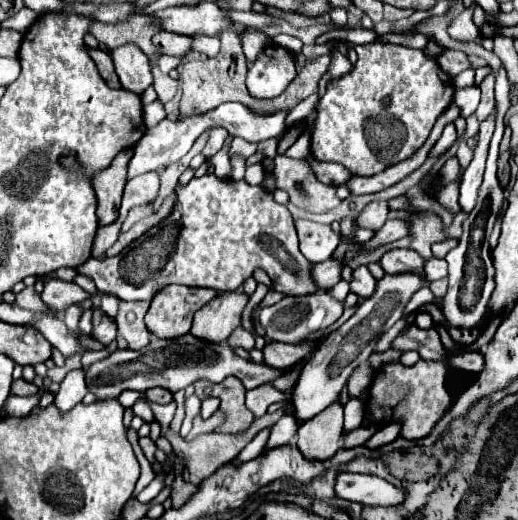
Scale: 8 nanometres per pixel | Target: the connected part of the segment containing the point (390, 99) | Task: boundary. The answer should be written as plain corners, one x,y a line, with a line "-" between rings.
364,44
354,48
358,62
354,70
328,84
324,98
318,104
316,130
312,132
310,152
318,162
338,162
356,176
374,176
392,164
410,158
428,138
436,118
452,104
454,82
422,50
412,50
394,44

